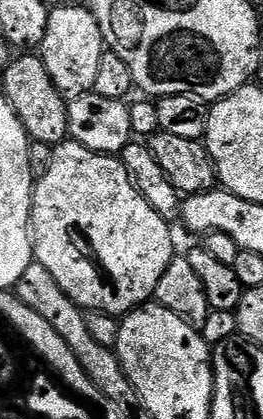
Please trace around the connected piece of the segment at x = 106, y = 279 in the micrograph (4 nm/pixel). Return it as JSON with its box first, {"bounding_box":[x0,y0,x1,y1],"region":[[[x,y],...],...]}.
{"bounding_box":[31,141,177,317],"region":[[[74,141],[59,143],[51,148],[49,173],[45,173],[45,177],[37,180],[31,193],[31,245],[34,262],[45,265],[45,269],[49,269],[49,274],[53,276],[53,281],[57,281],[61,289],[65,289],[65,293],[78,307],[87,311],[104,311],[110,315],[122,317],[131,314],[136,307],[144,306],[154,296],[157,281],[161,281],[165,269],[169,269],[169,261],[177,254],[175,239],[171,236],[171,227],[172,224],[163,219],[161,213],[156,213],[153,205],[145,201],[145,197],[141,197],[141,193],[125,169],[122,158],[115,155],[102,155],[100,151],[93,149],[85,149],[85,145]]]}

